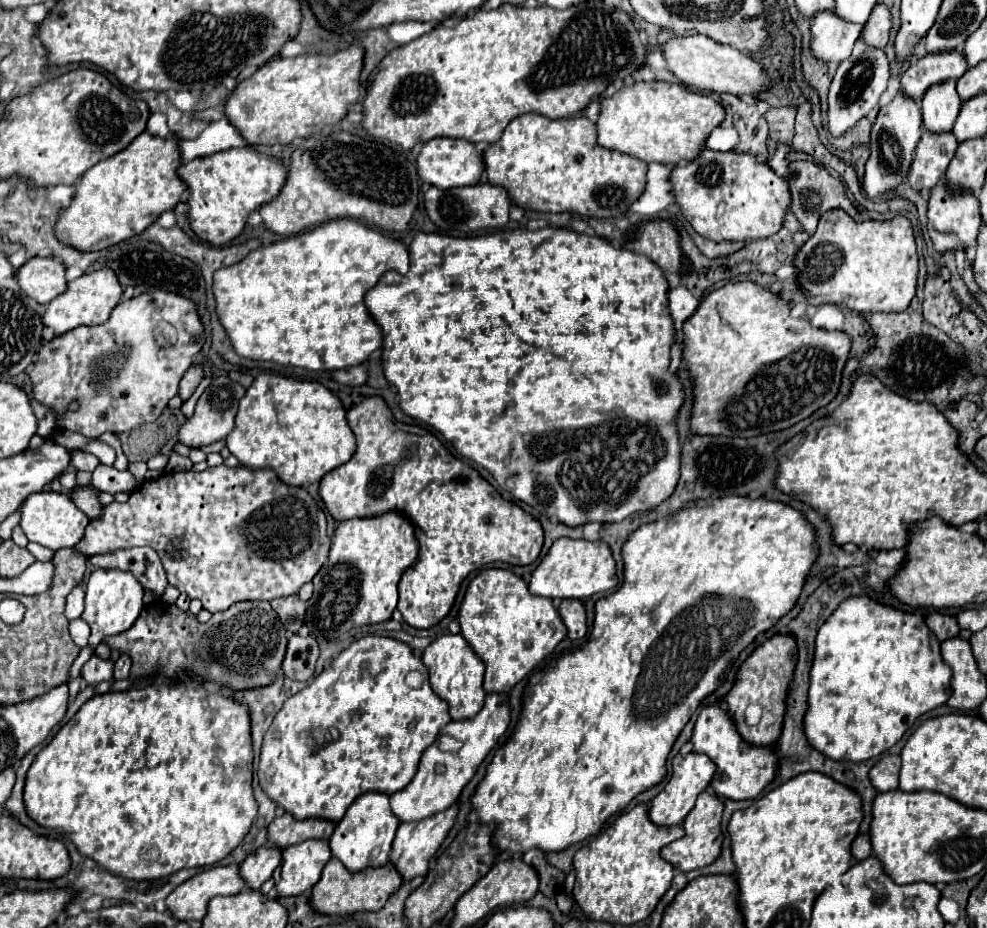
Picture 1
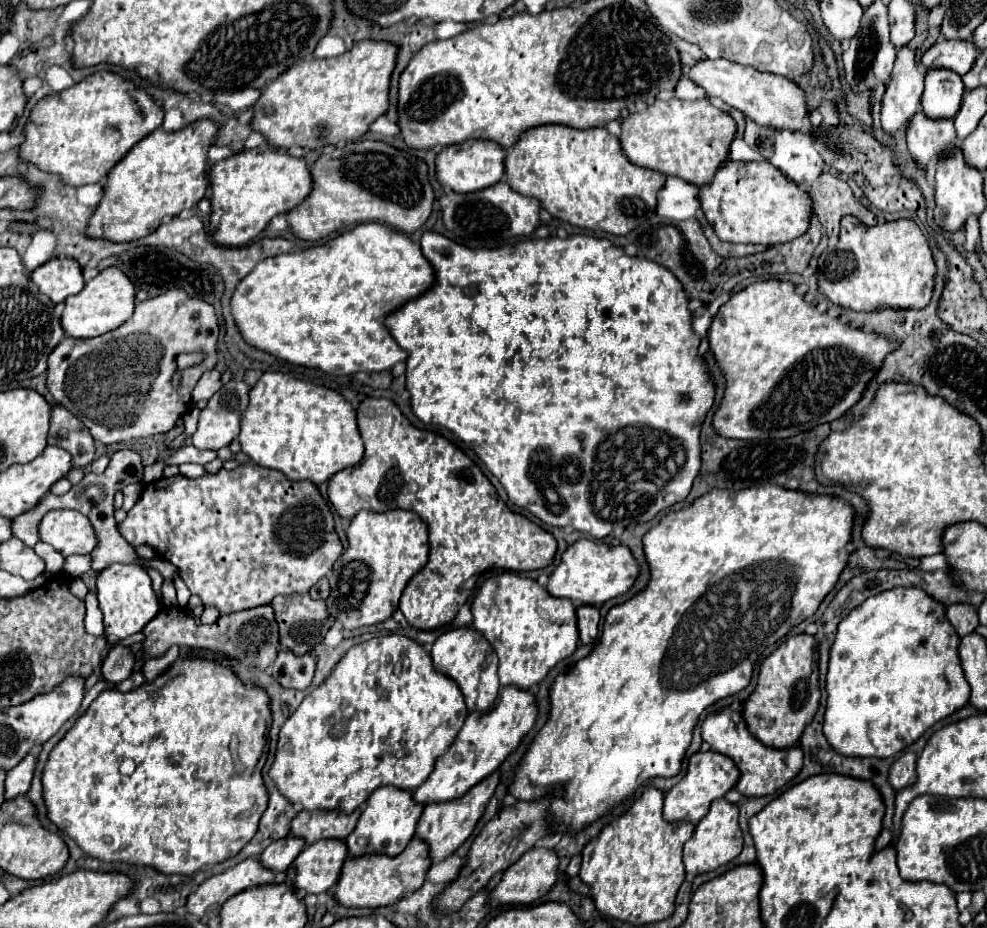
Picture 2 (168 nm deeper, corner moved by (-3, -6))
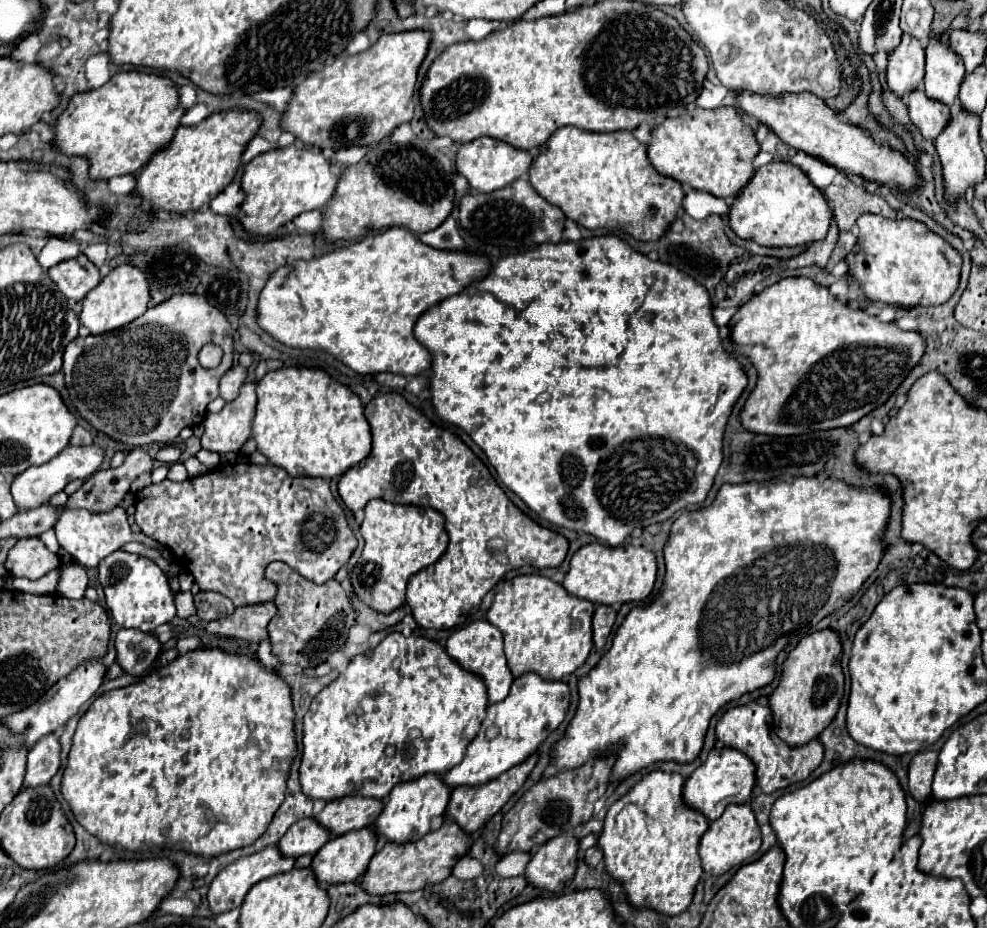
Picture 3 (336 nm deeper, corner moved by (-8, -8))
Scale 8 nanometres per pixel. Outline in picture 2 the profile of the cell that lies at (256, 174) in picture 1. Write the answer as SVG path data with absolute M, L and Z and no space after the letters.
M263 144L253 150L241 150L227 160L221 160L209 168L209 182L213 188L211 204L211 236L221 246L245 246L257 238L265 226L277 214L287 214L301 204L311 188L313 176L303 158L289 156L271 144Z

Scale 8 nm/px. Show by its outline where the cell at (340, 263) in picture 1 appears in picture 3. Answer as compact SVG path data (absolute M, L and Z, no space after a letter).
M388 228L320 258L298 260L294 266L278 268L274 274L270 274L258 296L256 322L280 344L300 350L324 350L354 372L392 372L402 376L416 376L418 372L430 368L430 352L412 336L412 328L418 316L440 300L460 292L472 284L472 280L480 280L486 272L488 258L480 254L434 250L416 240L414 234L406 228Z

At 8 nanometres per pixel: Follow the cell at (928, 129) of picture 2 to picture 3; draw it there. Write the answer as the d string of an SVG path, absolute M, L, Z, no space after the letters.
M922 88L914 90L914 94L908 96L908 112L912 124L920 130L926 140L936 140L952 118L950 108L938 102L930 102Z

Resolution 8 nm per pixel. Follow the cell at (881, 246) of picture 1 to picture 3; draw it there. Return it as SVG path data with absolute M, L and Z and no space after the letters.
M862 214L858 218L858 228L860 228L860 232L858 232L856 246L844 258L844 262L848 264L848 276L858 282L866 300L872 300L872 302L880 300L890 306L912 308L918 304L920 306L936 306L936 304L944 304L952 298L952 294L958 288L962 258L944 238L930 232L926 228L926 224L912 220L912 218L886 220L876 214Z

